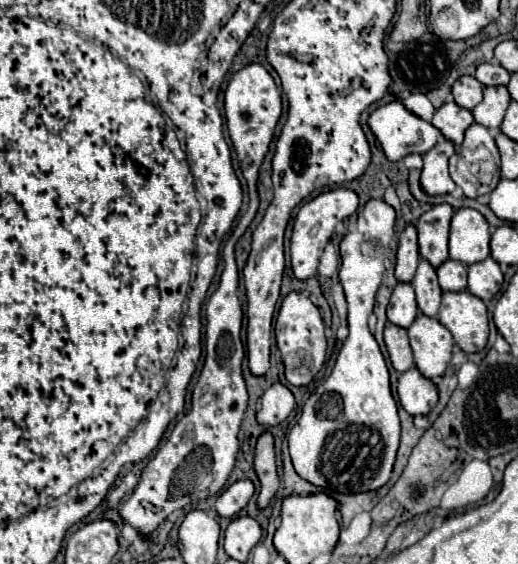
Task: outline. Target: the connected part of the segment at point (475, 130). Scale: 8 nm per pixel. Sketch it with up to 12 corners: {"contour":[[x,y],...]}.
{"contour":[[472,123],[466,131],[462,147],[476,149],[486,145],[498,161],[496,145],[488,129]]}

